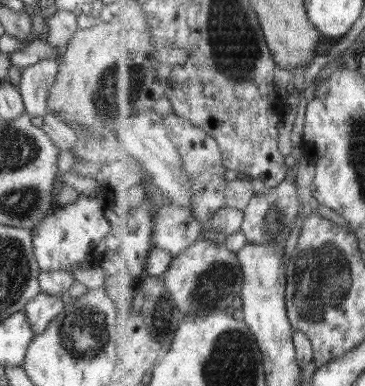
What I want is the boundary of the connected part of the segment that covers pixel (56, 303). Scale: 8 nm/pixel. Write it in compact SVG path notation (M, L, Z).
M44 292L38 293L23 308L29 326L35 334L42 334L48 325L64 310L65 304L61 297Z

